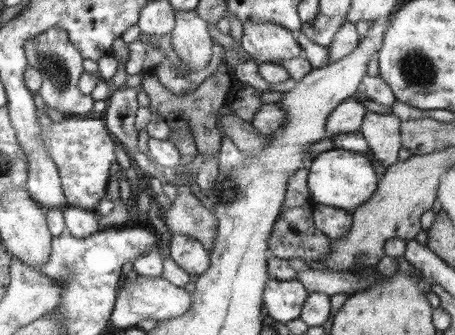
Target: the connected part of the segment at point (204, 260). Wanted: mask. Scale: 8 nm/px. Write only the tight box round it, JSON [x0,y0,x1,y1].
[170,234,211,275]

